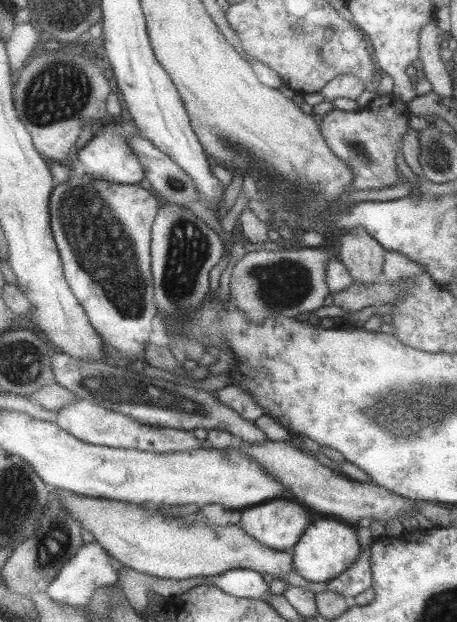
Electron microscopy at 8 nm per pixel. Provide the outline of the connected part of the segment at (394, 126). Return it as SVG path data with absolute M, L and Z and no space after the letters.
M392 94L375 96L367 106L356 111L339 111L333 109L322 116L319 123L319 134L335 157L339 158L349 172L353 174L353 182L346 185L344 194L353 191L371 191L383 189L400 180L396 159L401 156L403 135L410 129L410 114L405 101Z

